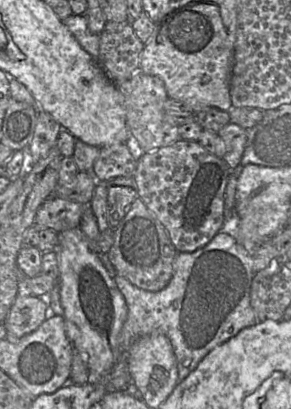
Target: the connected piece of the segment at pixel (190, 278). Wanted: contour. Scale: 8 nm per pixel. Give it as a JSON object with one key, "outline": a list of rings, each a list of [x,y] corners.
{"outline":[[[220,231],[202,248],[194,252],[178,252],[173,262],[172,278],[160,291],[141,289],[123,276],[117,276],[114,281],[127,305],[127,318],[120,336],[122,351],[127,356],[132,344],[142,336],[165,335],[171,342],[178,362],[178,383],[183,381],[212,349],[236,336],[242,329],[258,322],[250,297],[255,275],[252,252],[241,245],[234,234]]]}

